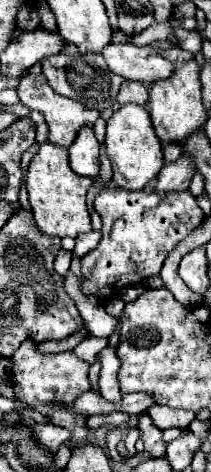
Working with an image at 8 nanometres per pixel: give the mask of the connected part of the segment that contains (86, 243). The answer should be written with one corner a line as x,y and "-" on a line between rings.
87,232
87,234
83,234
83,236
77,236
75,238
75,254
81,258
81,256
85,256
87,252
91,252
93,248
95,248
95,244
99,242
99,238
101,238
101,234
99,232

